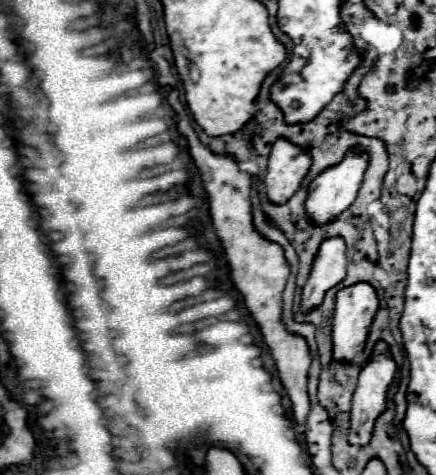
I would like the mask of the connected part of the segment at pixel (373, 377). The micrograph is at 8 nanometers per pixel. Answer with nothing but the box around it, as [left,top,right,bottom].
[348,339,396,445]

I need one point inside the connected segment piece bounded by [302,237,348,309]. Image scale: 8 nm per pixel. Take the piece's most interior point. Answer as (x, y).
(329, 268)

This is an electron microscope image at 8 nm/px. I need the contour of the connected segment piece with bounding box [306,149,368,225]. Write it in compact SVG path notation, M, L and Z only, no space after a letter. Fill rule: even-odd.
M350 149L350 151L346 151L346 155L340 163L324 169L320 175L316 175L312 179L312 183L308 187L306 209L308 209L308 215L312 217L314 223L322 225L352 205L352 201L356 199L356 193L360 189L366 165L368 165L368 155L360 149Z

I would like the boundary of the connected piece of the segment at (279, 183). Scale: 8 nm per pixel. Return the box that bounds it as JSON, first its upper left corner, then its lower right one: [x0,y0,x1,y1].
[266,137,312,203]

